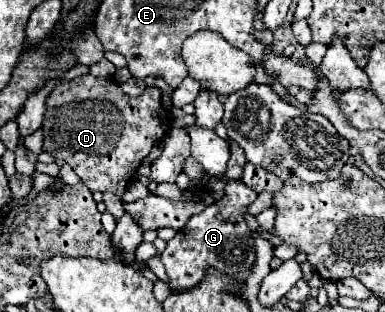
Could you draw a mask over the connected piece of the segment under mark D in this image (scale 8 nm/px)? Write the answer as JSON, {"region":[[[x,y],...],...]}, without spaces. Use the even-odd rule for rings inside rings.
{"region":[[[92,74],[58,82],[48,98],[42,150],[56,160],[68,162],[92,192],[112,192],[122,200],[140,160],[170,130],[170,114],[162,108],[160,96],[160,88],[150,86],[140,98],[130,98],[118,90],[114,78],[96,78]]]}

